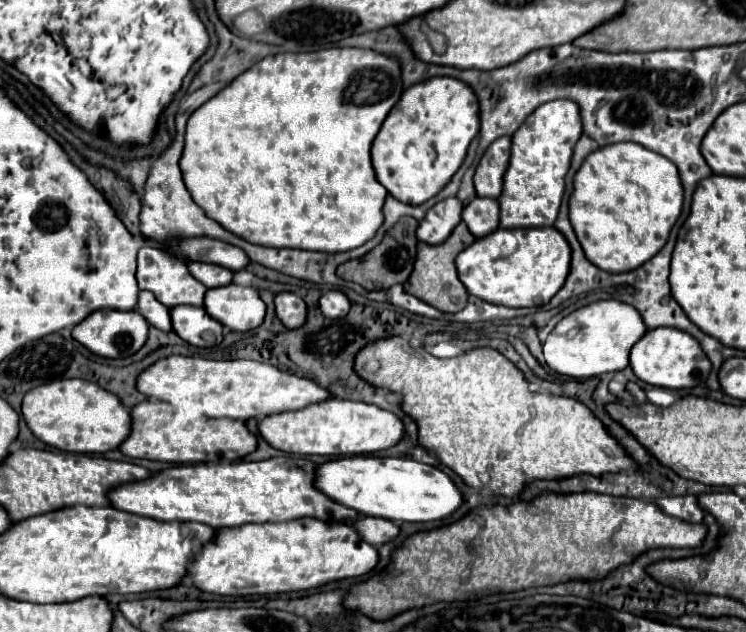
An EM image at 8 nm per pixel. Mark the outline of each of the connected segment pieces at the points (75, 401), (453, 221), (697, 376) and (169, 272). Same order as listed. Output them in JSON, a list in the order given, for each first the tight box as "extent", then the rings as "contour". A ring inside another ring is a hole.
[{"extent":[21,379,131,453],"contour":[[[61,379],[27,391],[21,413],[37,439],[69,453],[107,453],[117,449],[131,429],[129,411],[121,401],[85,379]]]},{"extent":[417,197,463,245],"contour":[[[449,197],[433,205],[417,227],[417,239],[427,245],[443,243],[451,231],[461,223],[463,203],[457,197]]]},{"extent":[631,327,711,389],"contour":[[[659,327],[659,329],[649,329],[647,335],[639,343],[635,343],[635,347],[631,349],[631,367],[633,373],[649,385],[683,389],[683,387],[695,387],[705,383],[711,363],[697,339],[693,339],[691,335],[679,329]]]},{"extent":[137,247,207,307],"contour":[[[143,247],[137,255],[137,281],[141,289],[151,291],[165,307],[175,307],[175,305],[203,305],[203,295],[207,287],[199,283],[187,269],[183,261],[179,261],[175,255],[161,247]]]}]

